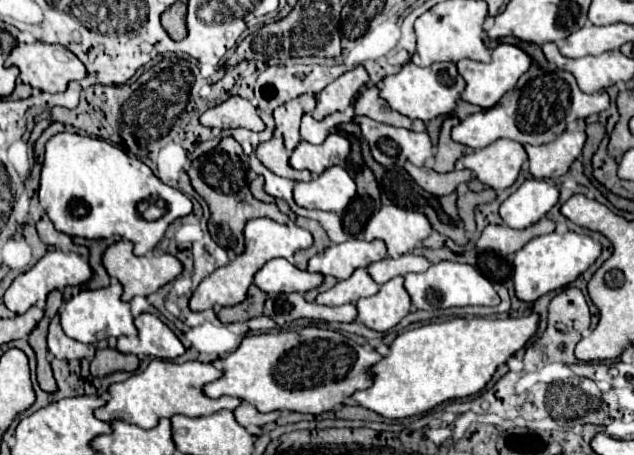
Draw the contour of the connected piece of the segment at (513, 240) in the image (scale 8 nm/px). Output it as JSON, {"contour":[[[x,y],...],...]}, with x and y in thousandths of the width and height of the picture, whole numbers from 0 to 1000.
{"contour":[[[855,479],[826,505],[811,505],[795,492],[792,497],[767,497],[760,519],[751,532],[751,543],[757,552],[776,552],[797,567],[817,554],[833,527],[855,519],[855,514],[868,514],[868,510],[874,510],[874,488],[864,479]]]}

